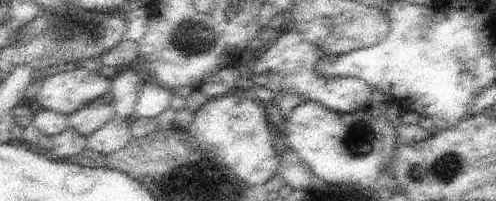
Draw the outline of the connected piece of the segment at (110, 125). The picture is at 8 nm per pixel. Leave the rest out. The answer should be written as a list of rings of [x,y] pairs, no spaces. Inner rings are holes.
[[[116,116],[87,138],[87,148],[102,155],[110,155],[124,149],[132,138],[130,122]]]

